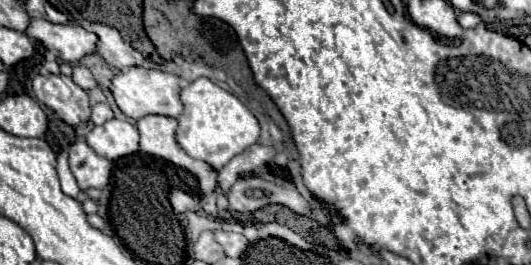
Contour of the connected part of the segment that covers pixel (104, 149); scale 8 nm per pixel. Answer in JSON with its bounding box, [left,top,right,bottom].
[86,119,138,161]

